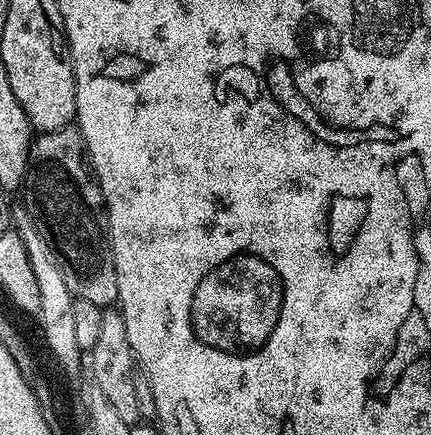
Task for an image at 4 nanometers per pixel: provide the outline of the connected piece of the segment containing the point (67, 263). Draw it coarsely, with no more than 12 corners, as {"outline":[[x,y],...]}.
{"outline":[[80,127],[29,145],[24,210],[73,298],[117,303]]}

